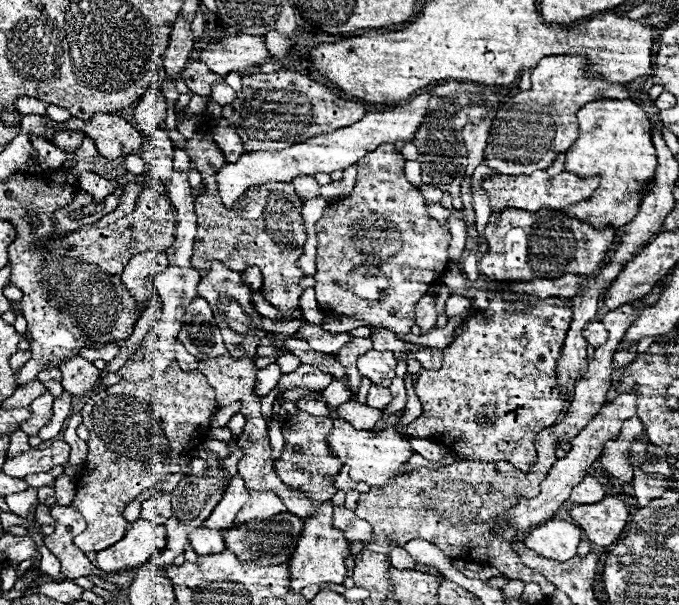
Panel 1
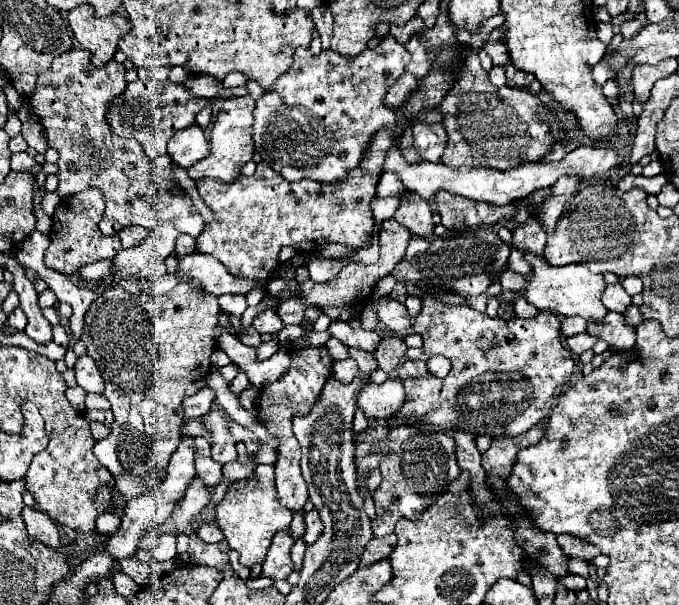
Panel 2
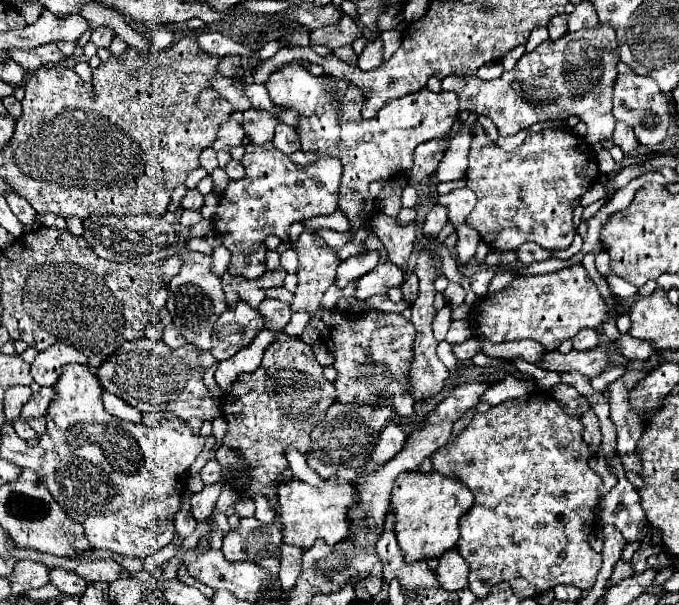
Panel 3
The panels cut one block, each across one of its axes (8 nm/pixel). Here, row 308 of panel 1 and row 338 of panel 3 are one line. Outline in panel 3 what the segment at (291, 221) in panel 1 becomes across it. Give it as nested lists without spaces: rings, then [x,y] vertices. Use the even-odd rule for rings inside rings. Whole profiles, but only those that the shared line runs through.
[[[280,332],[278,340],[266,348],[260,368],[252,374],[244,374],[222,402],[228,422],[222,444],[236,450],[246,464],[250,464],[250,478],[244,480],[244,492],[260,492],[270,500],[272,508],[278,508],[276,478],[288,468],[284,450],[290,446],[302,454],[308,450],[314,424],[318,424],[318,420],[326,416],[326,408],[336,402],[334,384],[324,378],[322,366],[308,344]]]

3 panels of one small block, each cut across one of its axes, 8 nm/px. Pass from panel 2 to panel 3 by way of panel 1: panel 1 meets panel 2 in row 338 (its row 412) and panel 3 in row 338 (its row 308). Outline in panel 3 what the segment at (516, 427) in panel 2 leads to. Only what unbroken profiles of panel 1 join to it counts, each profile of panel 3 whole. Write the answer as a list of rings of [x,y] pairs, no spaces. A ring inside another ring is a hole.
[[[582,264],[572,266],[572,268],[564,268],[552,274],[520,274],[516,276],[506,288],[494,292],[494,294],[486,294],[480,298],[478,302],[478,310],[476,306],[470,308],[468,314],[468,322],[472,328],[478,328],[478,332],[488,338],[490,342],[508,342],[508,340],[536,340],[542,344],[544,350],[558,350],[558,346],[564,340],[570,340],[578,330],[582,328],[598,328],[608,316],[608,306],[604,304],[604,298],[600,296],[596,284],[592,282],[592,278],[588,276],[588,272],[584,270]]]

